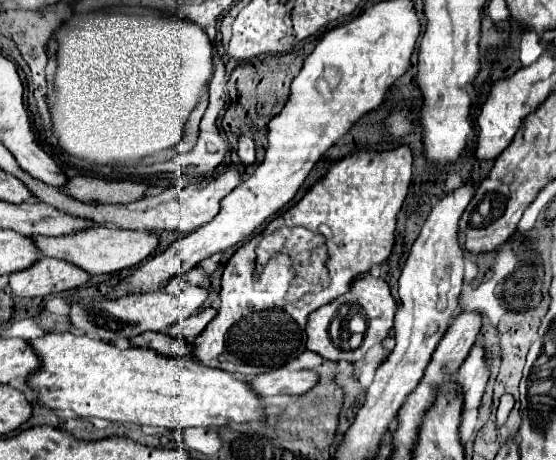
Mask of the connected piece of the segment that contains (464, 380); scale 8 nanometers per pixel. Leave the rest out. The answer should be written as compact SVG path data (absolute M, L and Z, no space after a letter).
M480 343L472 347L466 361L462 363L458 375L456 375L456 387L464 399L462 413L474 407L480 407L480 399L488 381L488 367L484 363L484 349Z

